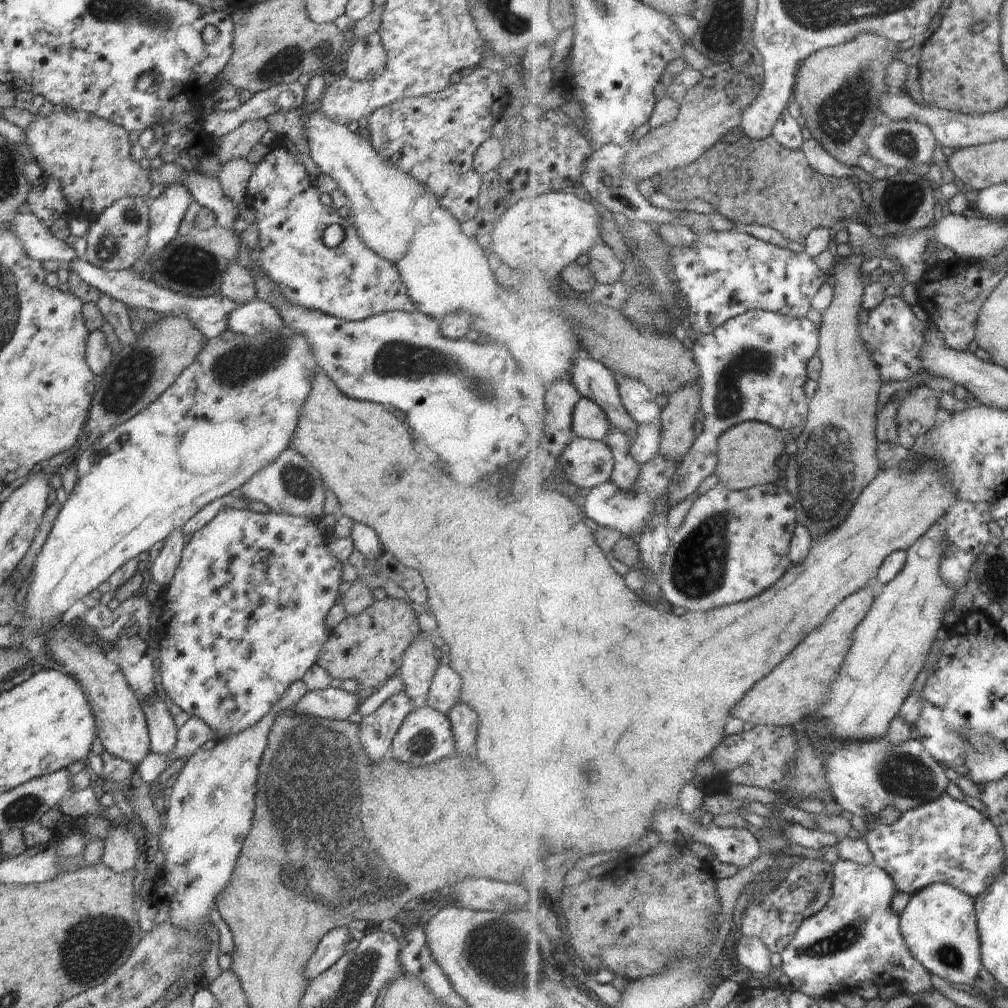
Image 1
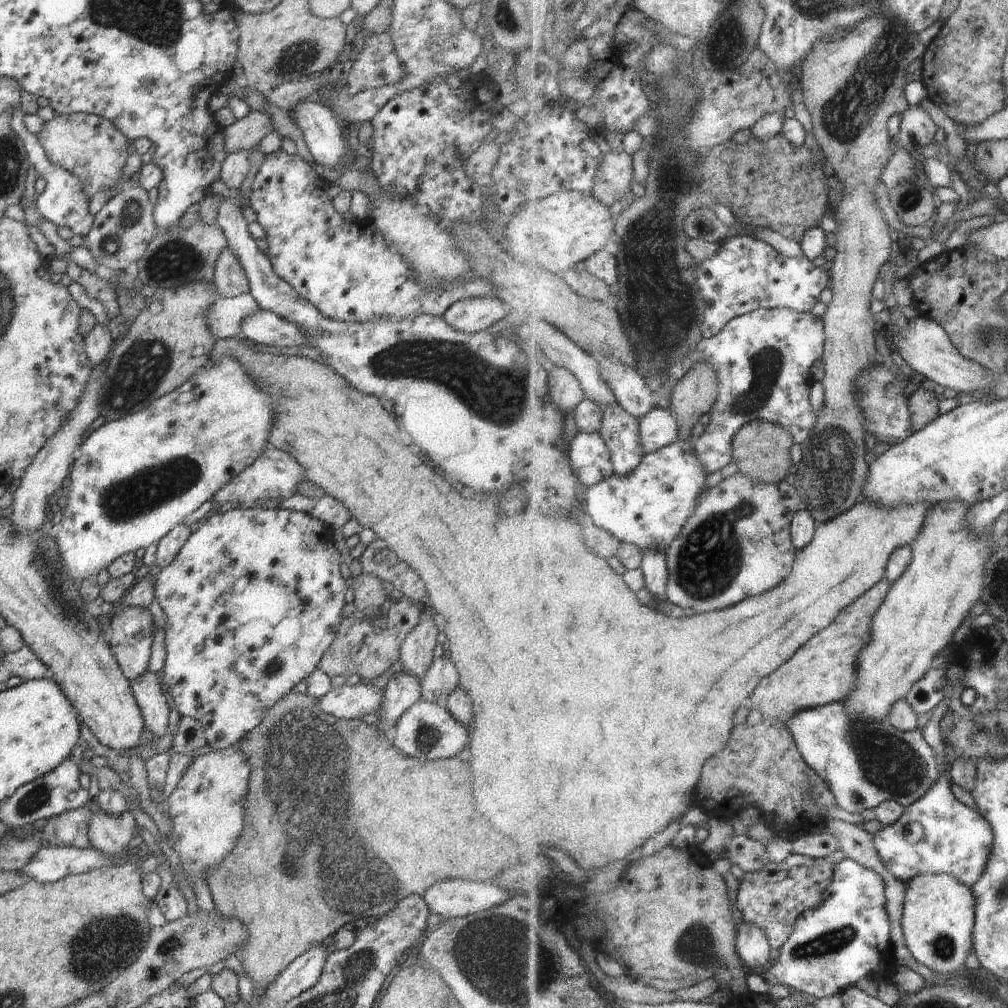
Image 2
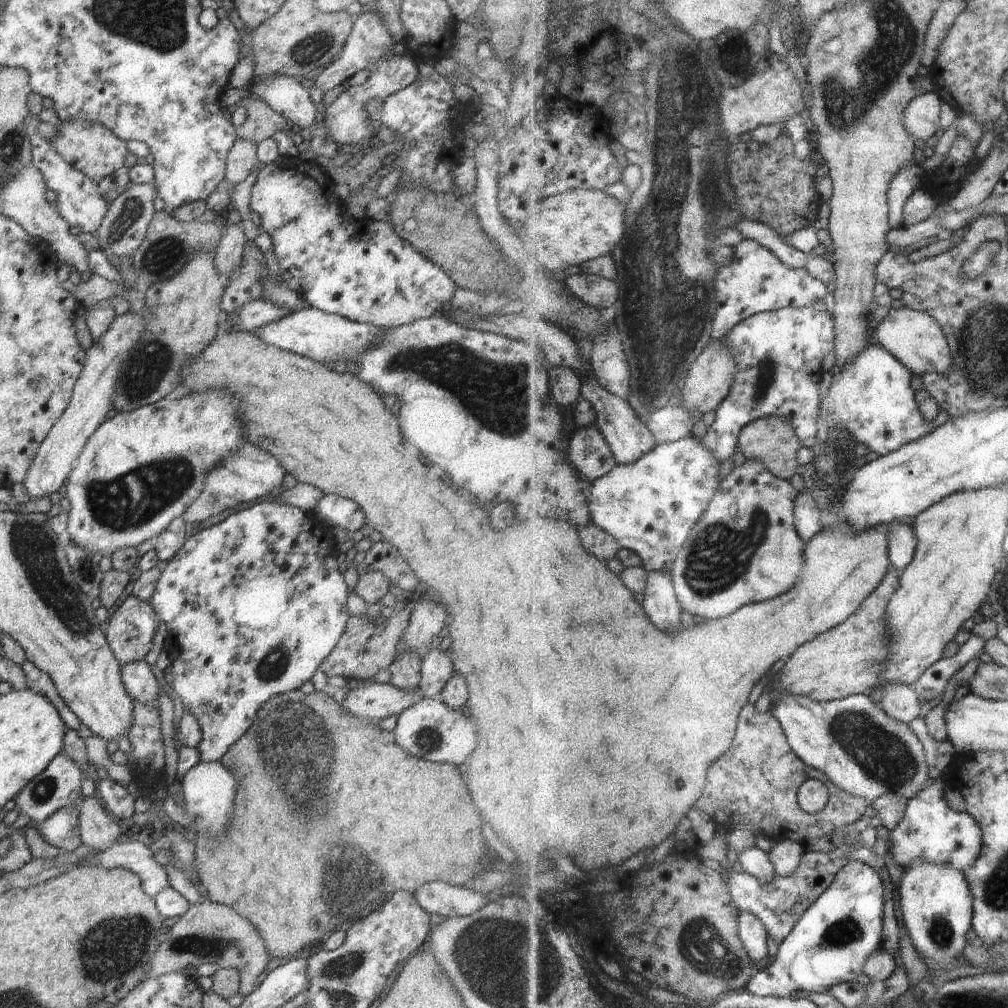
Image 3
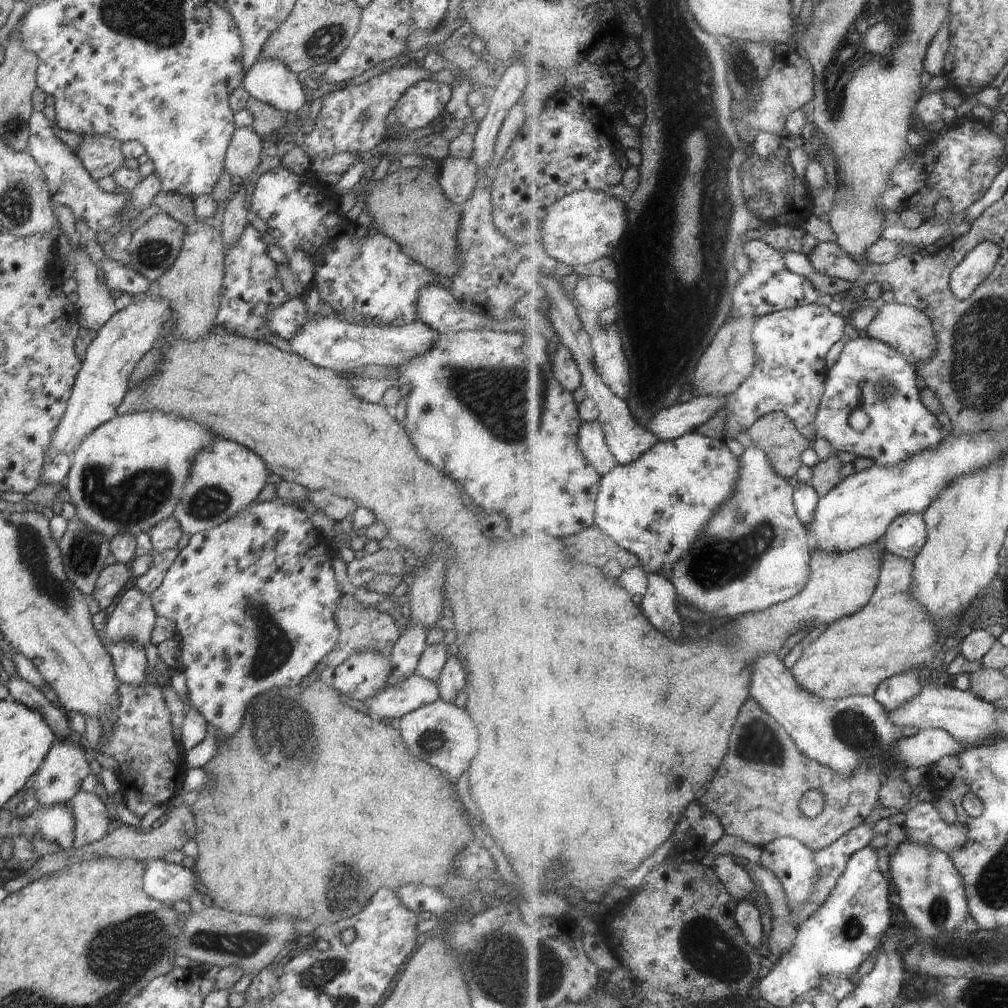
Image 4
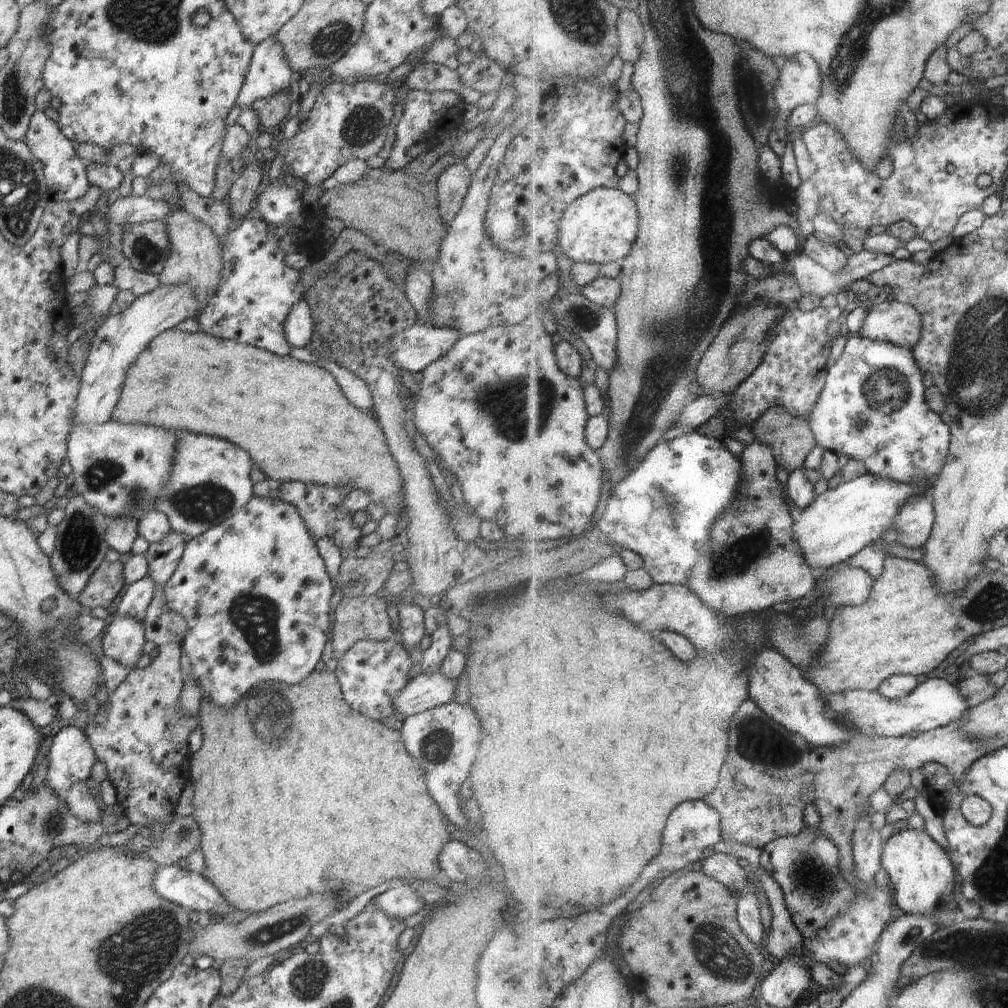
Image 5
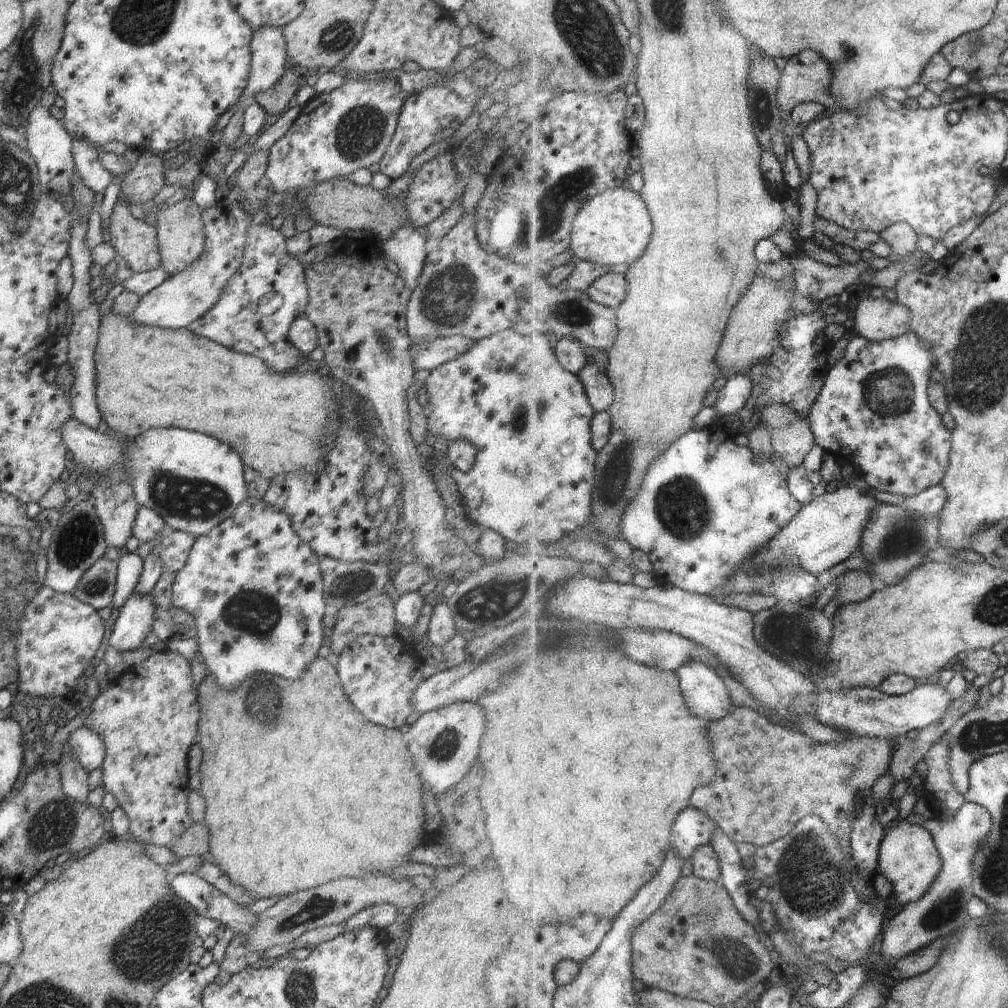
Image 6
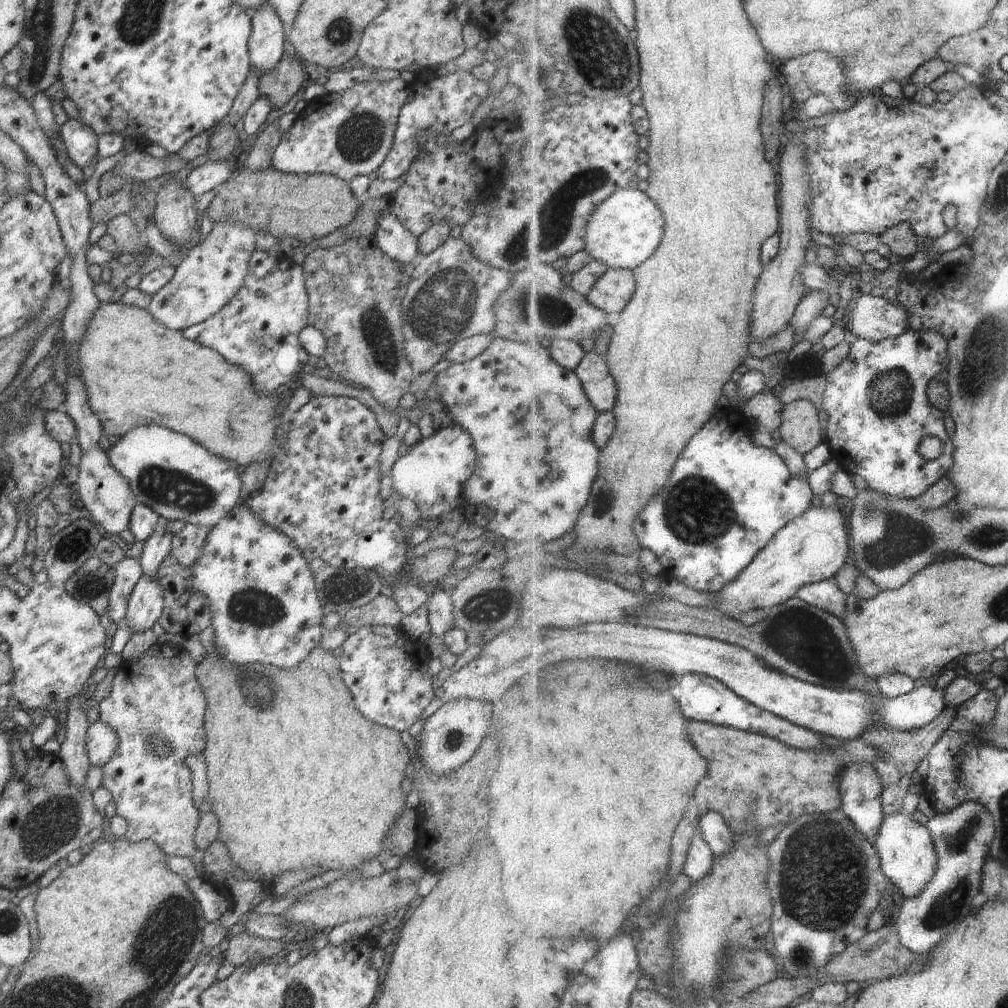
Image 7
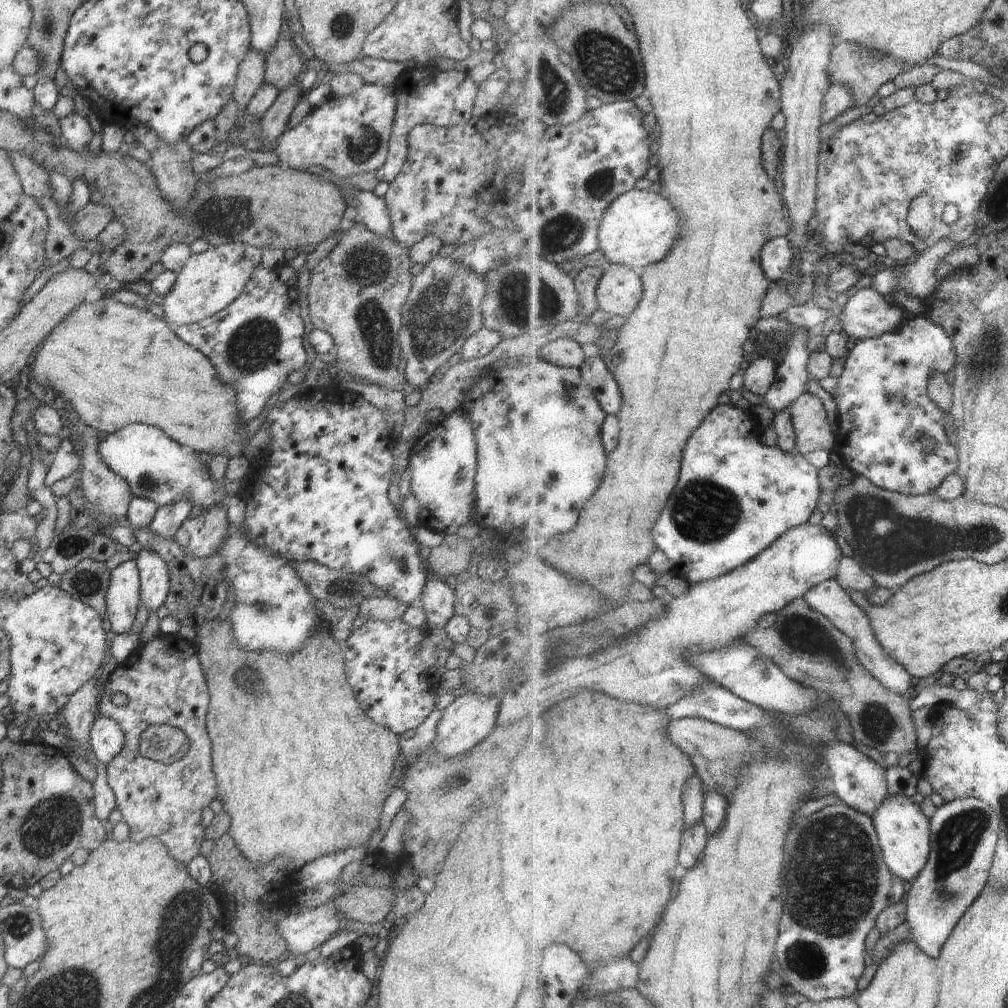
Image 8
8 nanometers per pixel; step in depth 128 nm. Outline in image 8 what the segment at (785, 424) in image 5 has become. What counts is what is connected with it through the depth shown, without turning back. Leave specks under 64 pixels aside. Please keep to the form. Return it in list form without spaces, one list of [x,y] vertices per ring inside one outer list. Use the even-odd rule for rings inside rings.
[[[806,392],[790,409],[797,433],[797,448],[806,456],[818,450],[833,451],[837,445],[824,402]]]

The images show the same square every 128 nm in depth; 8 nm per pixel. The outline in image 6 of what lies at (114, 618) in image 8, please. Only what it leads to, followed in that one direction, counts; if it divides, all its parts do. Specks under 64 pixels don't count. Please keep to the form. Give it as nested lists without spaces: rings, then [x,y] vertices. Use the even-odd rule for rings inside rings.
[[[137,553],[126,554],[117,560],[117,582],[113,607],[120,608],[130,598],[143,572],[143,559]]]

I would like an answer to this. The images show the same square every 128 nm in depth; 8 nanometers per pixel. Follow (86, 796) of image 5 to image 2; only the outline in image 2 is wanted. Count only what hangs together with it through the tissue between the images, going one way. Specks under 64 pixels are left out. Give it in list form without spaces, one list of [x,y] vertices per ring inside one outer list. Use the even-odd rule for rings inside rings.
[[[103,810],[92,814],[88,822],[88,838],[92,847],[100,850],[106,856],[120,856],[126,852],[130,840],[138,830],[130,810],[121,814],[119,818],[108,816]]]

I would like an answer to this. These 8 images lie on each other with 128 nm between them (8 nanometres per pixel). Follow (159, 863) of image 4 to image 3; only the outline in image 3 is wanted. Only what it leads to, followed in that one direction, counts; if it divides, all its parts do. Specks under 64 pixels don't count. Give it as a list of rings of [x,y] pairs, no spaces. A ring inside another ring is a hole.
[[[117,840],[107,849],[86,858],[84,865],[102,866],[102,868],[126,868],[138,874],[142,889],[153,899],[170,887],[166,868],[154,860],[153,849],[140,841]]]

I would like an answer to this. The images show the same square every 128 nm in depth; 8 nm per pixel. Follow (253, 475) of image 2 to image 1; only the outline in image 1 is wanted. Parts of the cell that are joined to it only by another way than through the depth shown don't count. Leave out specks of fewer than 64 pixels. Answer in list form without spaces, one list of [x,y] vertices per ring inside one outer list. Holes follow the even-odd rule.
[[[288,447],[274,462],[258,470],[250,480],[246,481],[246,484],[240,486],[234,495],[264,502],[274,513],[292,514],[304,520],[315,520],[324,516],[325,488],[318,470],[306,458]]]

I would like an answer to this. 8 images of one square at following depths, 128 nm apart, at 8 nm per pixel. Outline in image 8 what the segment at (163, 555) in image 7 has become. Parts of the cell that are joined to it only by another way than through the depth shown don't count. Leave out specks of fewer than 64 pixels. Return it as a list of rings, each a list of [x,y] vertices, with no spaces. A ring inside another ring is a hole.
[[[182,500],[164,507],[158,506],[158,508],[153,522],[148,527],[150,533],[163,540],[175,540],[175,535],[180,526],[189,518],[193,507]]]

